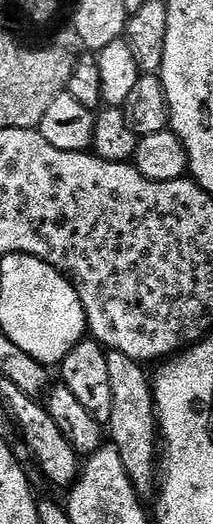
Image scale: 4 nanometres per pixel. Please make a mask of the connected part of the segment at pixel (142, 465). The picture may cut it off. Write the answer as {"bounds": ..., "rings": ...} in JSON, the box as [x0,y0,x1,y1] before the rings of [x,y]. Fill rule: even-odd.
{"bounds":[106,351,158,497],"rings":[[[108,351],[106,373],[110,381],[110,393],[114,393],[114,405],[110,409],[110,421],[106,424],[106,431],[110,436],[111,446],[116,447],[118,457],[122,457],[122,465],[126,465],[130,481],[136,486],[136,494],[141,497],[153,490],[148,483],[150,469],[158,469],[156,402],[152,400],[150,375],[144,371],[147,371],[145,364],[139,363],[134,357]]]}

